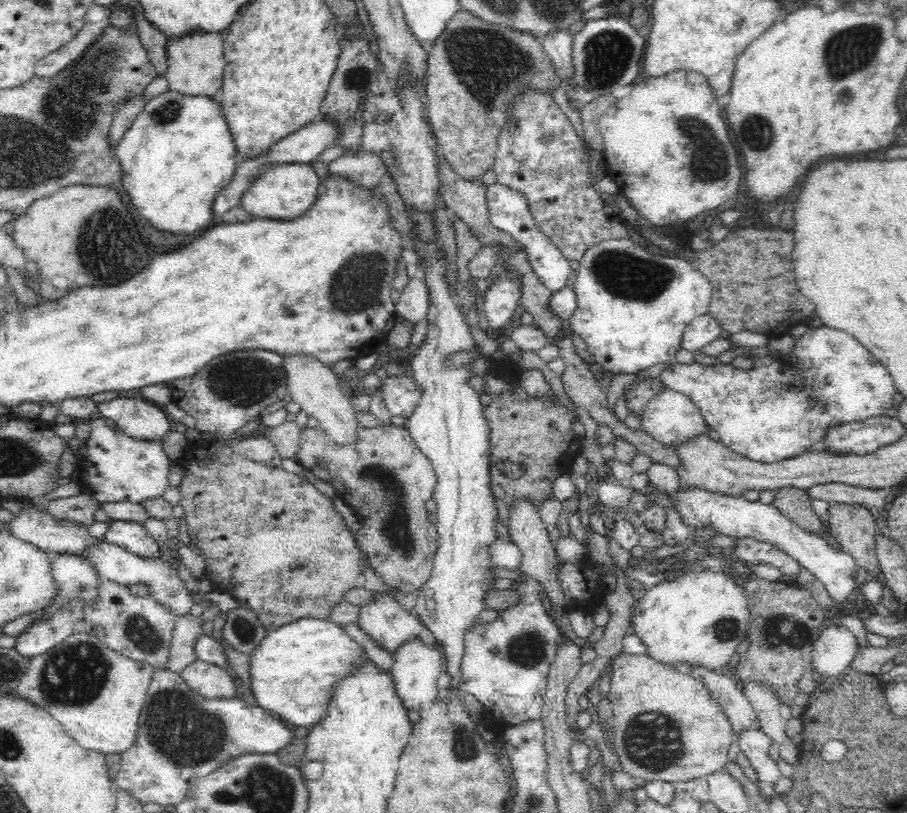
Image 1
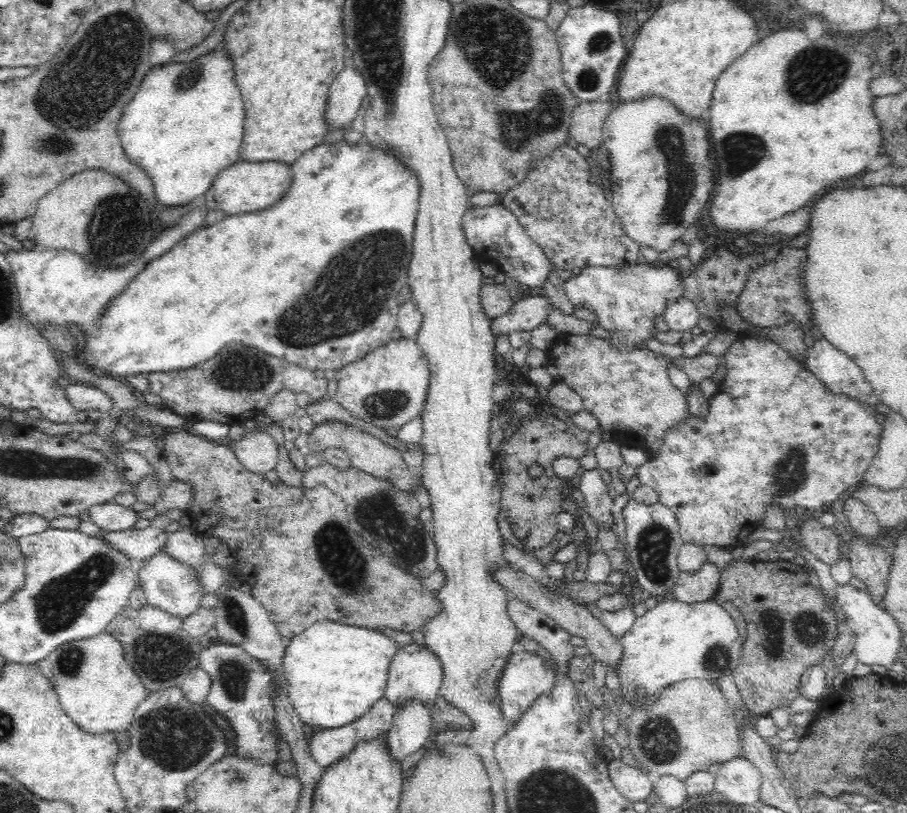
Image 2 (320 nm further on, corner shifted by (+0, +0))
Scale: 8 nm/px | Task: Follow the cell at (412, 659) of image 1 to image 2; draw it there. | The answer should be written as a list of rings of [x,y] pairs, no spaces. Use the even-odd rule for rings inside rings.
[[[420,701],[406,703],[394,710],[393,725],[386,736],[390,757],[401,763],[416,751],[422,752],[428,742],[430,724],[430,711],[420,705]]]

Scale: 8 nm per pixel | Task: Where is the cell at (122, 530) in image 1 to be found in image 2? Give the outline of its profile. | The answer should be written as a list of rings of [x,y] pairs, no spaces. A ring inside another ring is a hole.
[[[115,501],[91,506],[87,512],[102,531],[120,531],[132,529],[137,522],[137,513],[134,509],[120,506]]]

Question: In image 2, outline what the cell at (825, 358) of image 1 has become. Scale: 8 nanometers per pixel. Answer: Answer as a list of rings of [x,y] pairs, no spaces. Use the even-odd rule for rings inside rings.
[[[826,339],[817,340],[807,350],[805,363],[834,395],[846,395],[872,407],[879,404],[860,367]]]

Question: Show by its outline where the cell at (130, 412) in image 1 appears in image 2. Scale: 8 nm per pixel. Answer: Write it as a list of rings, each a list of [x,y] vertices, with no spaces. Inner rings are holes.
[[[72,381],[63,390],[65,398],[76,411],[99,410],[108,416],[108,412],[113,405],[113,402],[111,402],[113,399],[109,397],[109,394],[101,391],[100,388],[101,384],[90,387],[81,382]]]

